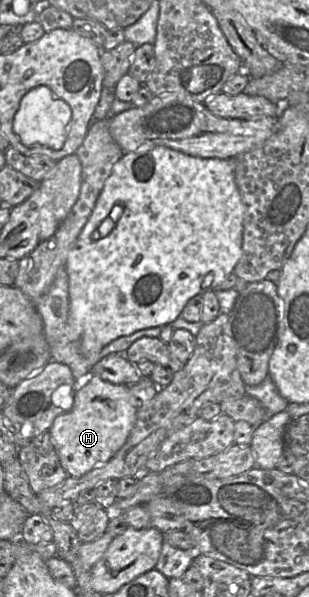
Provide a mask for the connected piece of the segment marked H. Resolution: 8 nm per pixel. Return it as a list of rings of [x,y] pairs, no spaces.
[[[93,376],[87,384],[74,392],[74,402],[71,409],[58,415],[48,431],[61,465],[68,476],[79,477],[106,463],[125,444],[134,427],[138,409],[131,403],[128,385],[113,384],[104,381],[99,376]]]

